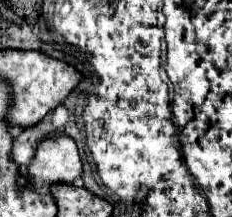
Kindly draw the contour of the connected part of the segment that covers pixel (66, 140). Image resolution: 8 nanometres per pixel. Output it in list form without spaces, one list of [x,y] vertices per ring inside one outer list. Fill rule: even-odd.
[[[68,135],[44,139],[28,165],[28,179],[34,187],[52,185],[58,181],[74,183],[78,177],[82,177],[82,161],[76,141]]]

